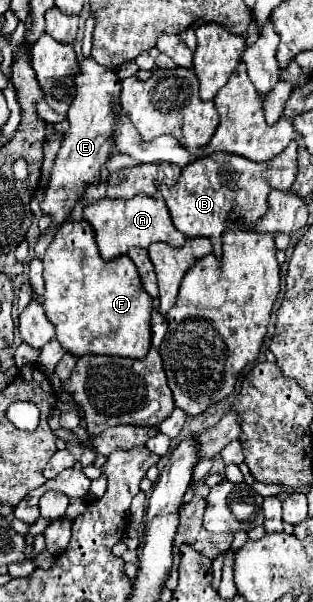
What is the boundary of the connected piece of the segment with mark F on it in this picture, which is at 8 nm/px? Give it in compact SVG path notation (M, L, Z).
M66 220L54 240L50 242L44 254L44 306L46 316L56 326L56 340L64 346L66 352L74 356L82 354L106 354L106 356L126 356L126 358L142 358L150 350L150 312L152 298L148 298L146 290L142 290L141 278L134 262L128 256L118 256L112 260L104 260L100 256L94 230L88 222L70 224Z

